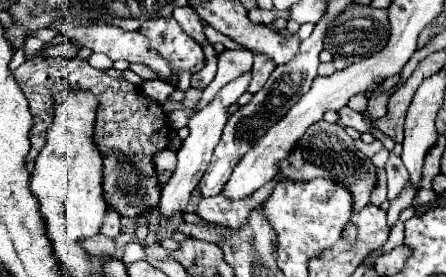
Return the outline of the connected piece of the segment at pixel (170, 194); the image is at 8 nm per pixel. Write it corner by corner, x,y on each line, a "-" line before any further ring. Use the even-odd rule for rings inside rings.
251,72
241,74
239,78
235,78
229,84
225,84
217,92
213,102
209,102
201,110
191,112
189,122
187,122
187,128
189,128
191,134
187,136
187,140
183,140
183,146
177,150
177,158
179,158
177,168
175,168
171,180
163,186
163,194
161,194
161,202
159,202
159,230
165,230
165,226
169,224
169,220
175,214
183,214
185,212
185,206
187,206
187,202
191,198
191,192
193,192
193,188
197,188
197,184
199,184
199,180
201,180
201,176
203,176
203,172
205,172
205,168
207,168
207,164
209,164
209,160
213,156
213,150
215,150
215,146
221,140
223,128
225,128
225,124
229,120
229,106
235,104
239,100
239,96
249,88
251,78
253,78

